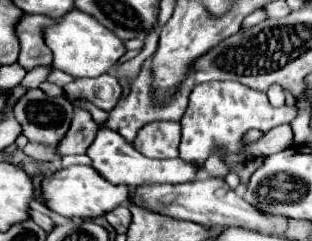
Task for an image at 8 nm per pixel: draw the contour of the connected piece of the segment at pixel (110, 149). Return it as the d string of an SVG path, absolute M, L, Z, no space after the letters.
M100 129L94 143L88 147L88 157L92 159L92 167L110 183L114 185L128 185L130 189L140 187L140 185L150 185L150 183L186 183L194 181L198 173L202 173L200 165L194 165L190 161L182 161L180 157L176 159L148 159L142 153L138 153L132 143L124 141L118 137L118 133Z

